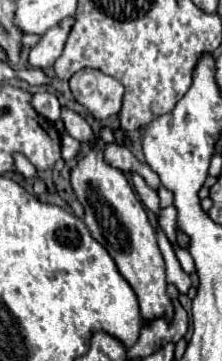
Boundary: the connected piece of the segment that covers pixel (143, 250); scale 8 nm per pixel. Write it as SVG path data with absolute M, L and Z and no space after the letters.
M91 147L91 151L71 169L71 187L79 203L85 207L83 221L87 229L107 249L119 273L133 287L141 305L143 319L149 321L159 315L171 317L173 307L165 291L165 263L159 253L155 231L147 219L145 207L133 191L127 175L105 161L103 147Z

